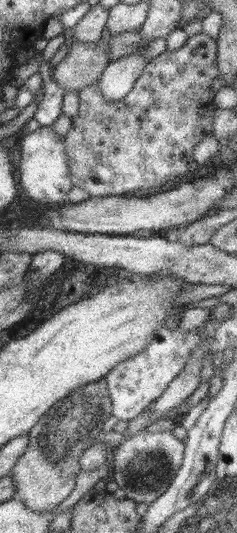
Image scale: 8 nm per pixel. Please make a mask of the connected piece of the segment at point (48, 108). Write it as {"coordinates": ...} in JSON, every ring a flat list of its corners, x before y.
{"coordinates":[[42,61,38,72,41,75,42,83,44,85,44,92,42,99,39,101,33,119,38,121,41,126,50,126,60,114,62,114,62,89,50,80,50,69,48,61]]}

